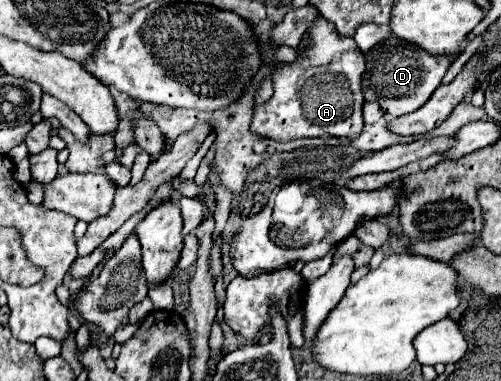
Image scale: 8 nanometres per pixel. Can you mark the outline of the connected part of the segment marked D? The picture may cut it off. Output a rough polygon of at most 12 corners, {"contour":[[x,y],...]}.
{"contour":[[395,36],[371,48],[365,100],[395,118],[423,106],[451,64]]}

